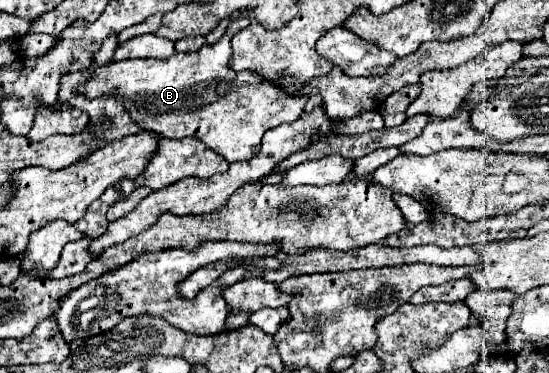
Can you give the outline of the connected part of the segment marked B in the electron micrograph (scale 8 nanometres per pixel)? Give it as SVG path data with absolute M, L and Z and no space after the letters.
M238 20L236 24L232 22L228 32L212 46L204 46L200 52L194 54L174 54L168 60L154 60L154 58L146 58L146 60L122 60L122 62L114 62L114 64L106 64L100 66L96 72L92 72L92 76L88 78L88 82L80 84L76 88L78 94L94 100L100 96L122 96L124 100L124 108L128 110L130 118L144 130L152 130L156 134L162 134L164 138L186 138L186 136L194 136L198 140L202 140L208 148L212 148L214 152L222 154L228 162L236 162L236 160L250 160L252 156L258 154L260 148L260 140L264 136L266 130L272 130L284 122L294 122L304 108L306 98L298 98L296 96L288 96L282 88L270 84L268 80L264 80L262 76L254 74L254 72L234 72L228 68L228 60L232 54L230 48L230 40L232 34L238 32Z

